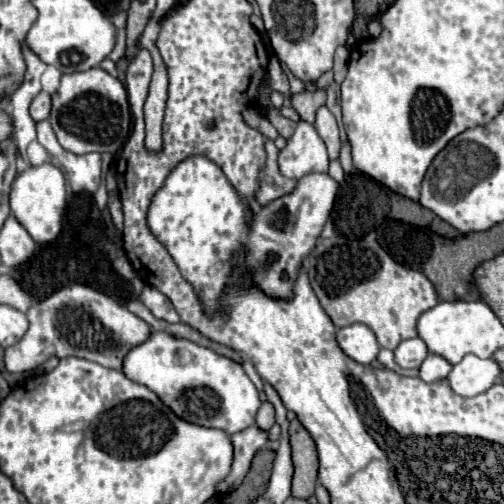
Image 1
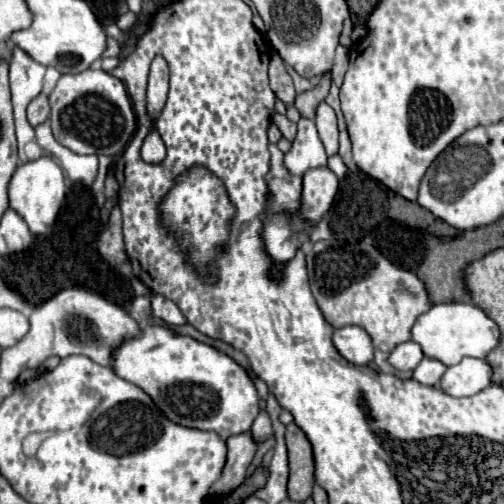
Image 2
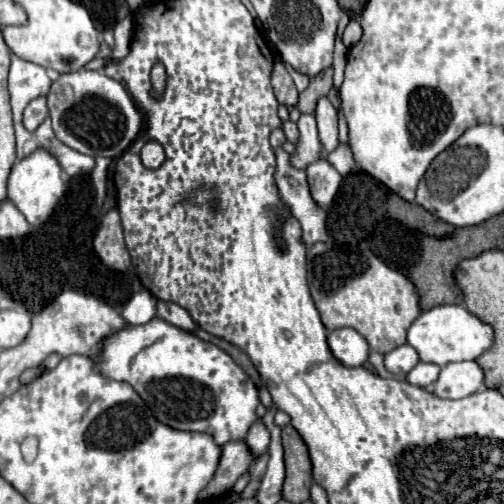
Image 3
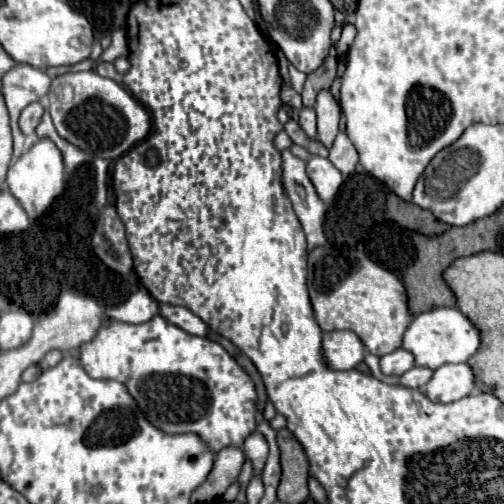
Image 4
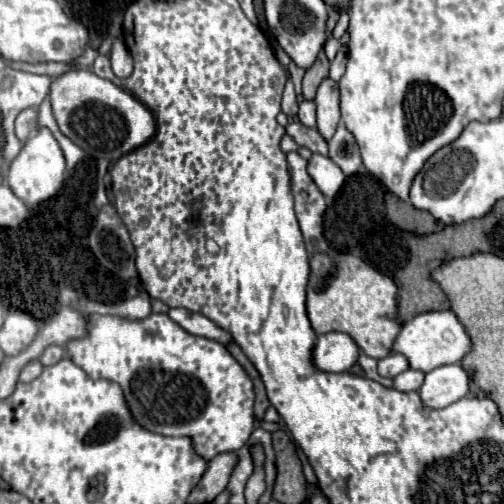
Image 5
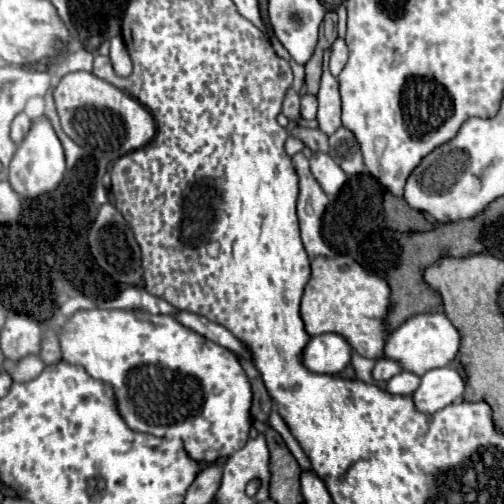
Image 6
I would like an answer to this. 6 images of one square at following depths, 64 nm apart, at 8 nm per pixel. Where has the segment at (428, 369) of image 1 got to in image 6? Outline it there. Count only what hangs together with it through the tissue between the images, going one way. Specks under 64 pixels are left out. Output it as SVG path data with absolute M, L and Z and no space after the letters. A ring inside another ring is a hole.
M402 372L394 376L392 380L388 380L386 390L392 394L412 394L416 392L418 386L420 386L420 376L416 376L414 372Z

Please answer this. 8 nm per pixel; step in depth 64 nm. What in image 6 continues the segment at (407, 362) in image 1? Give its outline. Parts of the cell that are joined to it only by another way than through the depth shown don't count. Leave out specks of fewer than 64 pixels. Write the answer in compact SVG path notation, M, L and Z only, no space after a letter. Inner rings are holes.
M380 358L376 360L376 366L374 366L374 380L390 380L392 376L400 374L402 368L400 368L400 362L396 360L388 360L388 358Z

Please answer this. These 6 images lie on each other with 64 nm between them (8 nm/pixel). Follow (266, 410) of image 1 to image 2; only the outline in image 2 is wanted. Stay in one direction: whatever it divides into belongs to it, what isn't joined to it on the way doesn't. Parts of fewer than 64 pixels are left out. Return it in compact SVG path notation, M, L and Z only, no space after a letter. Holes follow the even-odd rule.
M262 410L262 412L258 414L258 418L254 420L250 432L252 432L254 440L258 440L258 442L264 442L264 440L272 434L272 422L270 422L270 416L268 416L266 410Z

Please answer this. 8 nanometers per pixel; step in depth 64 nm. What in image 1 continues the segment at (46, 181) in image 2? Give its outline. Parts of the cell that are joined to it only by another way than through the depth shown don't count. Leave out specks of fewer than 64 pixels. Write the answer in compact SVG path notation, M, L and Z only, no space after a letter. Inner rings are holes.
M42 164L42 166L30 166L24 172L20 172L12 184L10 192L10 208L16 220L24 224L28 234L38 244L52 242L60 230L62 230L62 216L66 208L66 182L64 174L54 164Z

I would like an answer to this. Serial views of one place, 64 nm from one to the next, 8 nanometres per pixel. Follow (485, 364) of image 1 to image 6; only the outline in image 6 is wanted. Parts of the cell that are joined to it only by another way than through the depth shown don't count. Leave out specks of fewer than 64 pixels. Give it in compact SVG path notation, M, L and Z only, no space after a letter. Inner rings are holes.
M454 366L434 368L422 376L420 388L414 392L414 402L420 412L432 414L448 404L462 400L464 394L464 378Z

